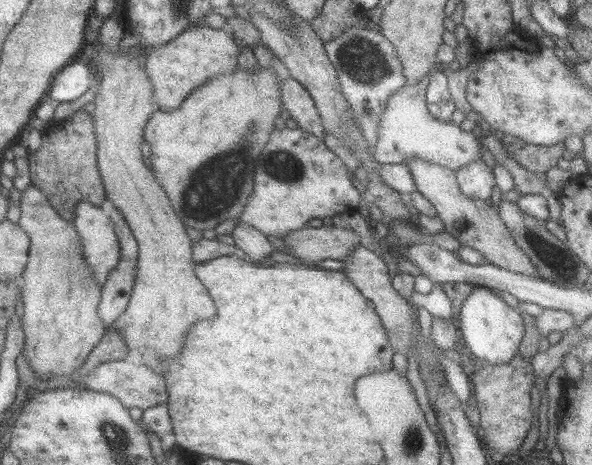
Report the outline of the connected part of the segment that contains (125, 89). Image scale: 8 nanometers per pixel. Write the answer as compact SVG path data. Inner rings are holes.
M100 46L97 52L96 66L98 66L97 91L93 99L92 123L96 138L96 162L97 169L104 187L105 201L113 204L113 207L123 215L125 223L131 229L133 238L138 244L136 258L136 271L134 273L133 292L125 310L105 329L114 328L123 342L131 350L139 350L143 354L143 362L151 366L158 375L162 376L162 366L155 366L160 362L159 356L173 358L181 350L183 334L189 330L191 324L195 324L199 318L209 318L215 314L215 306L203 288L201 282L193 272L194 260L192 259L191 240L185 233L185 226L179 220L178 213L171 208L170 198L161 186L155 182L151 170L143 164L143 156L140 147L144 142L144 126L151 112L155 110L154 94L149 77L144 67L135 56L131 47L120 50L112 55L105 47Z

